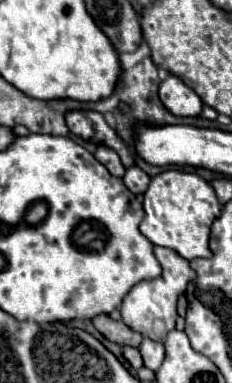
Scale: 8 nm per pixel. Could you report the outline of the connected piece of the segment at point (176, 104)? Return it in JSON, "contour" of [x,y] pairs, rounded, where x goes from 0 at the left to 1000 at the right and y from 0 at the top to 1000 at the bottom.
{"contour":[[[724,196],[690,217],[690,264],[750,300],[845,305],[871,290],[871,258],[759,196]]]}

